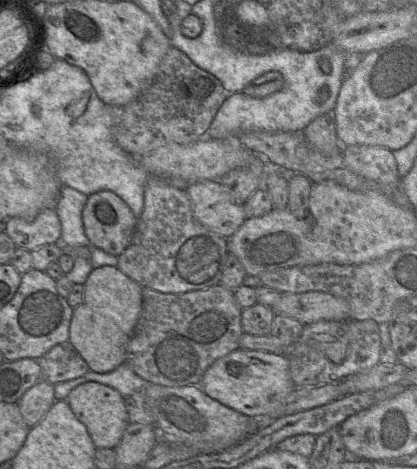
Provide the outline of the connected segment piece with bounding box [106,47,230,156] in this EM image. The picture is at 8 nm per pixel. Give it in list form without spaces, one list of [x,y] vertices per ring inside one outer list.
[[[171,47],[161,59],[155,77],[137,98],[125,105],[106,105],[111,117],[111,133],[120,148],[133,156],[144,156],[169,143],[191,144],[206,136],[229,94],[215,76],[197,67],[177,48]]]

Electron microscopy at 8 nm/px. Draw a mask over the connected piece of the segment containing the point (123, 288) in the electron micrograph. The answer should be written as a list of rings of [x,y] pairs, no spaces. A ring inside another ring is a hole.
[[[117,267],[94,268],[84,286],[82,303],[73,309],[68,343],[96,373],[108,373],[126,360],[126,348],[142,309],[142,288]]]

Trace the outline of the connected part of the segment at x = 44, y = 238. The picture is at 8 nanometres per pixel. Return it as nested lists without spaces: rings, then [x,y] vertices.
[[[55,209],[42,211],[32,222],[13,217],[3,224],[4,232],[17,248],[29,252],[43,245],[60,244],[61,222]]]

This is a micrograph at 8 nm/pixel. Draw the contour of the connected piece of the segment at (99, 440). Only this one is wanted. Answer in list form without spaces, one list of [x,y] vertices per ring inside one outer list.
[[[86,382],[74,388],[66,401],[75,417],[86,426],[96,449],[117,447],[130,422],[124,401],[115,389],[97,382]]]

